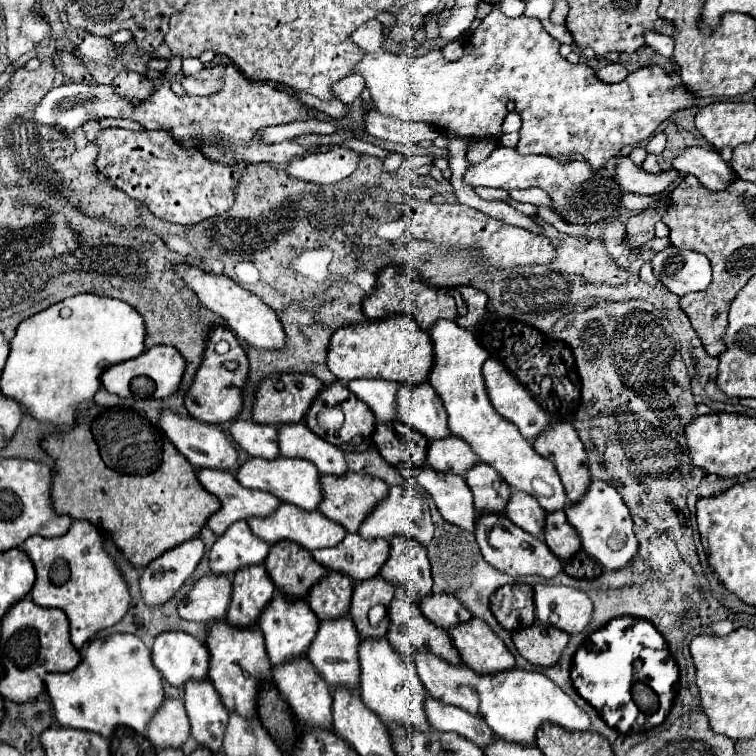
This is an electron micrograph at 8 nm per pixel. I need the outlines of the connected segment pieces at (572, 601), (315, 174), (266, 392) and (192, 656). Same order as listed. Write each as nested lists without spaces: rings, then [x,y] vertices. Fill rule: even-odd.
[[[536,585],[534,605],[542,625],[556,627],[568,635],[582,633],[594,613],[592,601],[584,591],[560,585]]]
[[[334,147],[328,153],[312,153],[302,159],[294,159],[286,173],[292,179],[316,183],[316,185],[334,185],[346,179],[358,165],[358,153],[344,147]]]
[[[278,375],[278,377],[268,377],[264,383],[260,383],[260,389],[256,393],[256,403],[254,403],[254,421],[264,423],[264,425],[282,425],[282,423],[300,423],[304,421],[310,405],[314,399],[320,395],[324,389],[324,383],[320,379],[312,379],[312,375]],[[282,381],[284,389],[276,389],[276,383]]]
[[[168,631],[154,639],[152,661],[162,677],[174,685],[182,687],[190,681],[204,681],[208,677],[208,649],[192,635]]]

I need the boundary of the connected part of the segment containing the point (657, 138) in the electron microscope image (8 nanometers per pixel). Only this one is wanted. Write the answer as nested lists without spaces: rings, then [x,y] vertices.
[[[656,133],[650,143],[646,145],[646,151],[648,153],[654,153],[654,155],[660,155],[664,151],[664,145],[666,145],[666,135],[664,133]]]

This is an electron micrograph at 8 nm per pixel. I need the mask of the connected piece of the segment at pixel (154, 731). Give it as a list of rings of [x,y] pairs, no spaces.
[[[166,699],[148,725],[146,737],[156,751],[182,749],[190,737],[190,723],[184,711],[184,703],[178,699]]]

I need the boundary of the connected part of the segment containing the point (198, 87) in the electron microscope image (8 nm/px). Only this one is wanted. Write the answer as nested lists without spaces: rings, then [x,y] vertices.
[[[206,67],[198,77],[184,77],[182,87],[188,95],[214,95],[224,85],[224,67]]]

